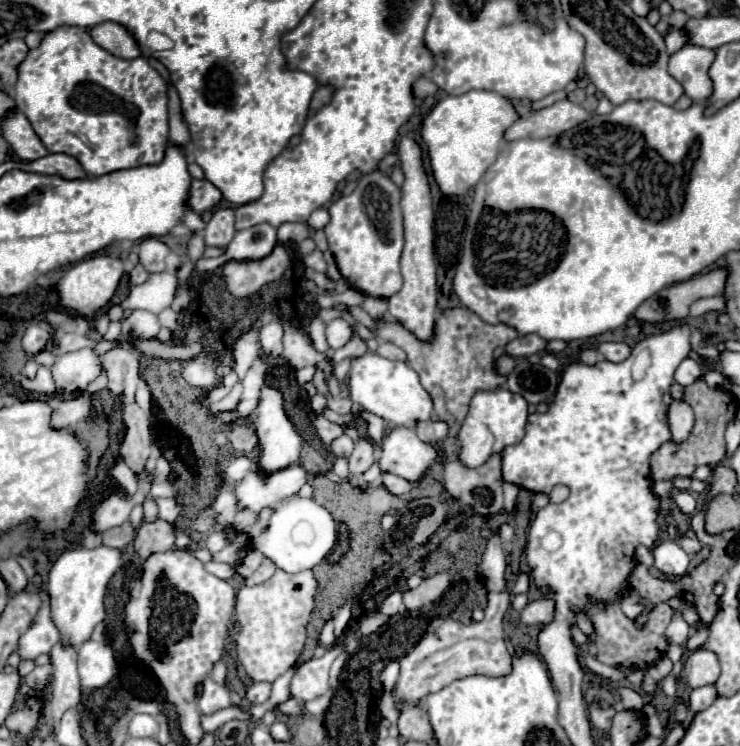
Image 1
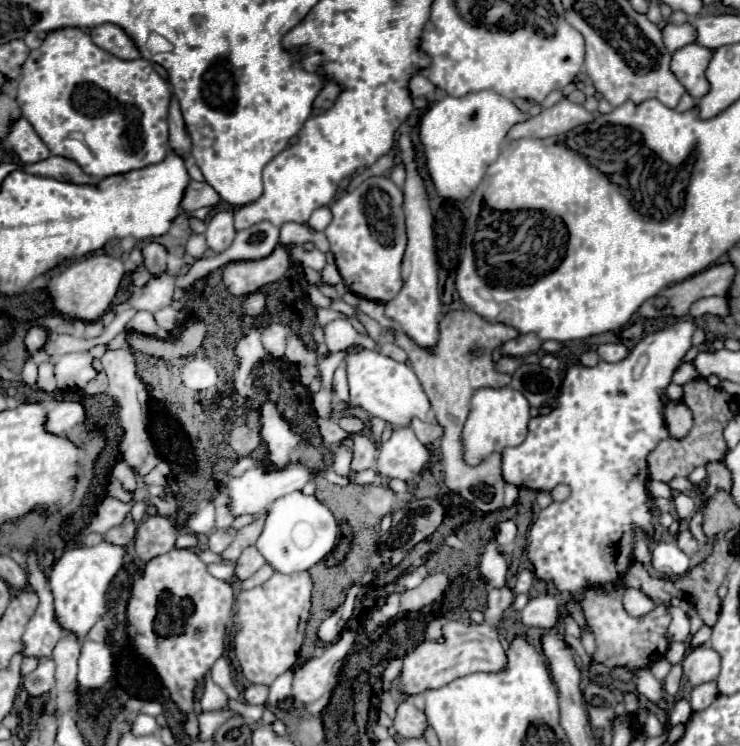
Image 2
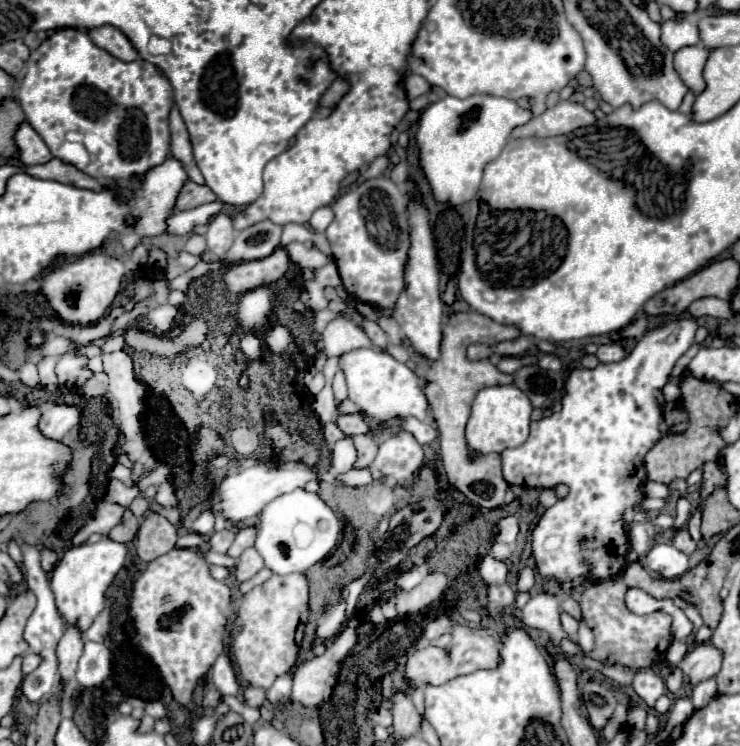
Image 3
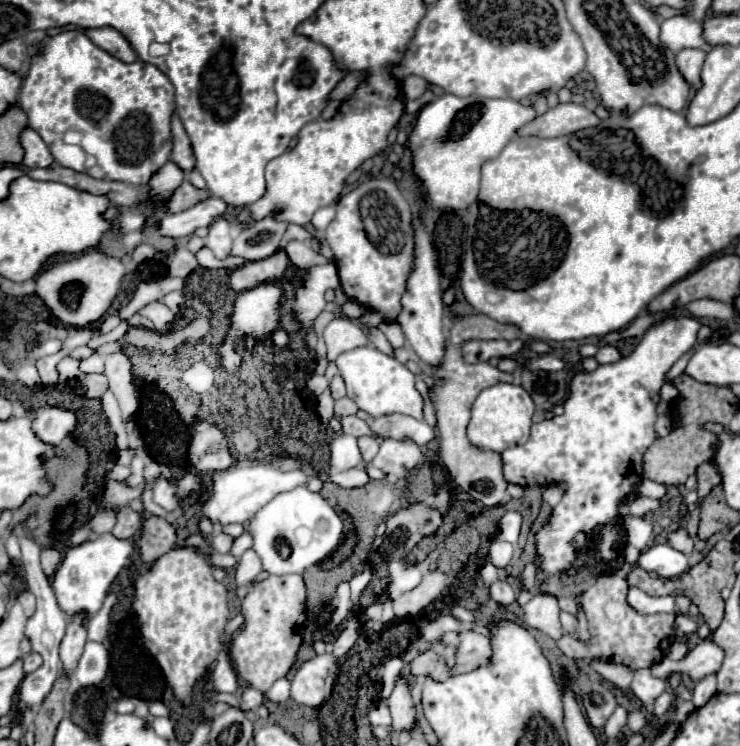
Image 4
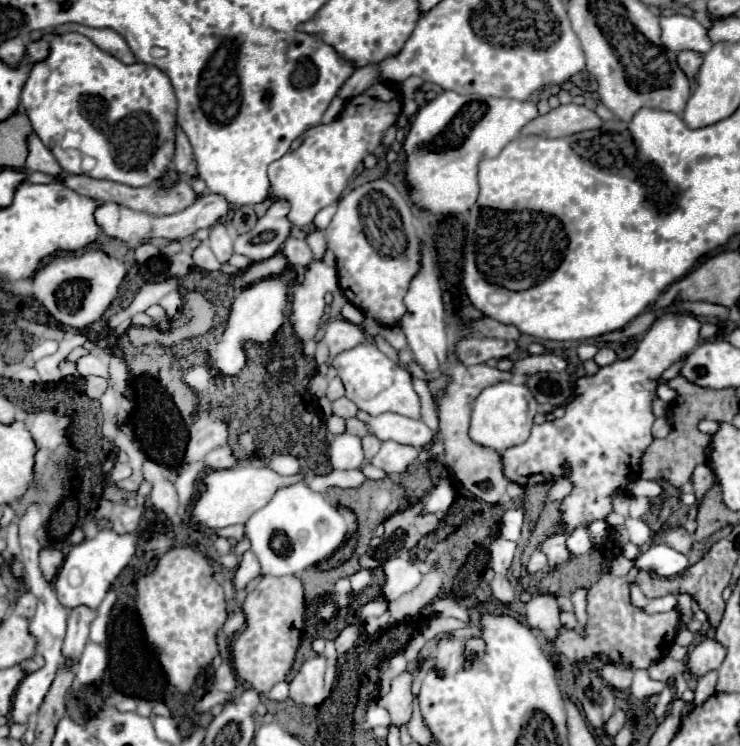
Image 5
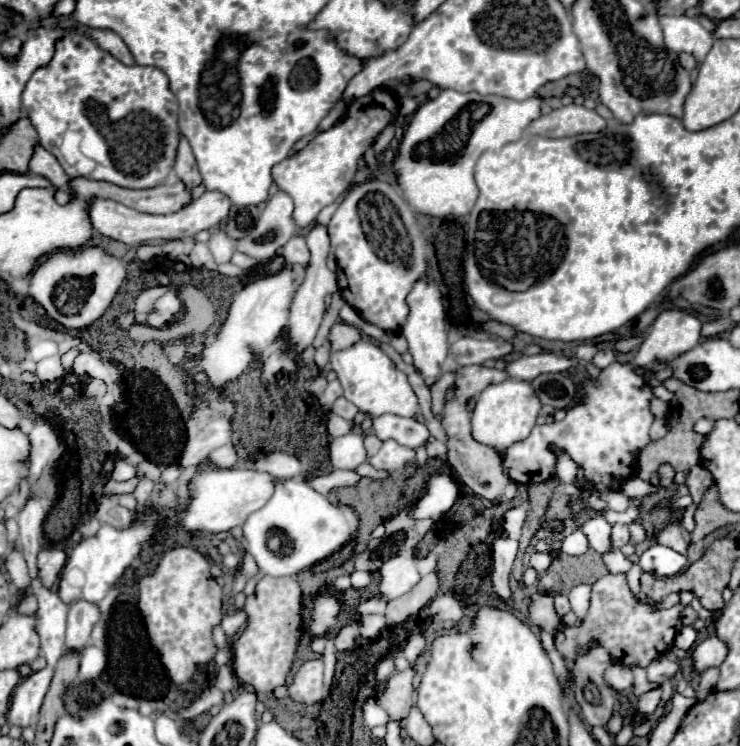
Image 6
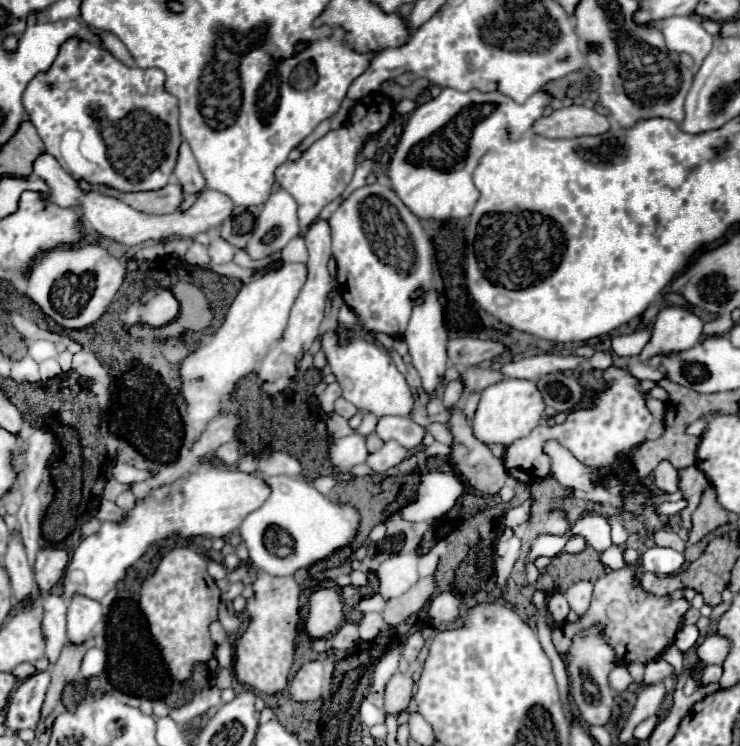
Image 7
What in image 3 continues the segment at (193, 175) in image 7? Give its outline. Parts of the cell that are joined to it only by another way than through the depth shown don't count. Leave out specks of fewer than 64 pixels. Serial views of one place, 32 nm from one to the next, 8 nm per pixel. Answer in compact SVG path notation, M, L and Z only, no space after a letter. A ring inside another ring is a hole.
M176 104L170 110L170 148L172 148L172 156L180 160L182 164L188 164L192 160L192 146L190 146L188 130L184 126L184 120Z

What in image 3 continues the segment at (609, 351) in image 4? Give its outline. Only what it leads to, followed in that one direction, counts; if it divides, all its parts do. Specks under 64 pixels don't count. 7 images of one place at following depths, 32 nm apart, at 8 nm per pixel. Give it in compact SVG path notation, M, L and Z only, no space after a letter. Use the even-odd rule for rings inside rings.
M602 344L602 346L598 346L596 356L598 356L600 362L618 362L626 356L626 352L618 344Z

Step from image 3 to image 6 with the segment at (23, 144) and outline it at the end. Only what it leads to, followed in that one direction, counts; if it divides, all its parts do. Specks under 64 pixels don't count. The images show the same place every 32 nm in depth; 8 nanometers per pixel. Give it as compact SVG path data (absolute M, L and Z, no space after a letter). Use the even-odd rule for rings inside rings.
M40 144L34 146L34 154L32 154L32 160L28 164L28 170L34 174L46 176L50 180L50 184L58 188L56 200L60 204L66 204L70 200L70 196L74 194L74 190L70 188L70 176L62 170L58 160L44 146L40 146Z

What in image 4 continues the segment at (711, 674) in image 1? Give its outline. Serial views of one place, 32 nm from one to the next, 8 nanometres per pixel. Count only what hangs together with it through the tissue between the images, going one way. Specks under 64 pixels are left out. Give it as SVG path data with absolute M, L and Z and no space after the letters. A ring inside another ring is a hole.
M708 638L708 640L702 640L694 650L690 650L682 660L672 661L664 657L660 663L657 663L658 666L662 664L658 674L652 672L652 675L665 680L671 674L678 672L688 674L692 682L698 682L710 674L716 674L720 670L722 660L724 660L724 650Z

